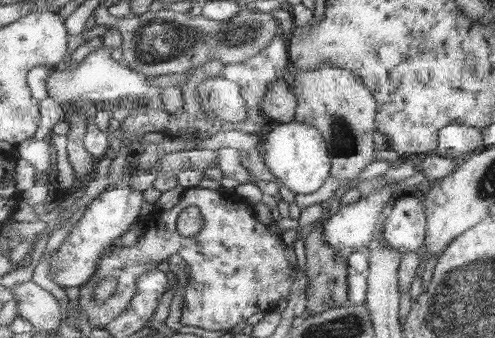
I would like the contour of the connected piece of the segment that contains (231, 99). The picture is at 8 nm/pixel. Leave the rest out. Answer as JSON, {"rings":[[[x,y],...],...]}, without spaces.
{"rings":[[[224,78],[206,80],[198,86],[198,95],[202,111],[208,115],[232,123],[246,119],[246,102],[236,82]]]}

